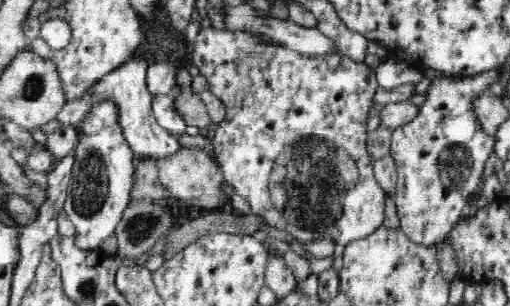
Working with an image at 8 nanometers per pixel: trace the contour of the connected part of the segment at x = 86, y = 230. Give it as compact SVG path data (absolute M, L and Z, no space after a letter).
M112 102L94 106L92 113L77 127L76 161L63 209L76 228L74 247L96 251L104 239L115 234L130 203L135 164L133 153L117 124L117 109Z

